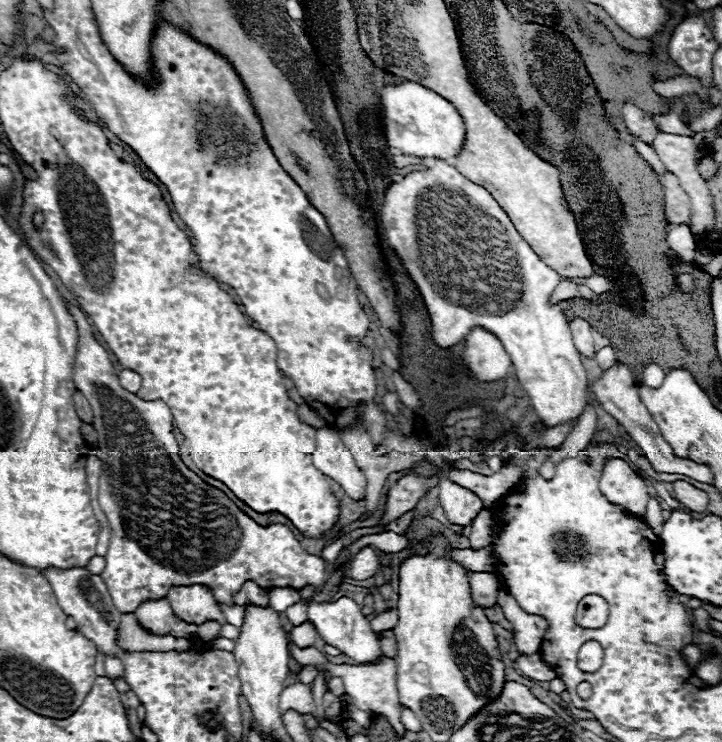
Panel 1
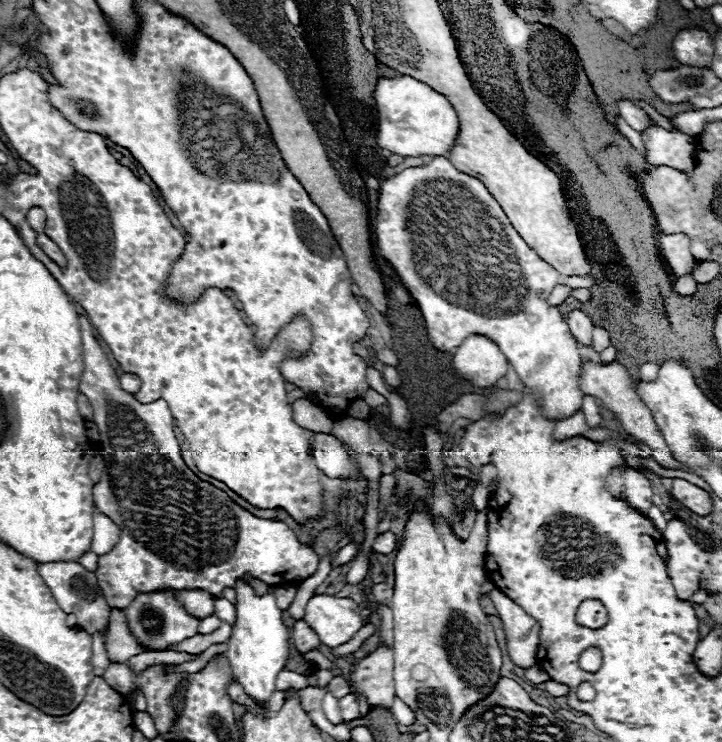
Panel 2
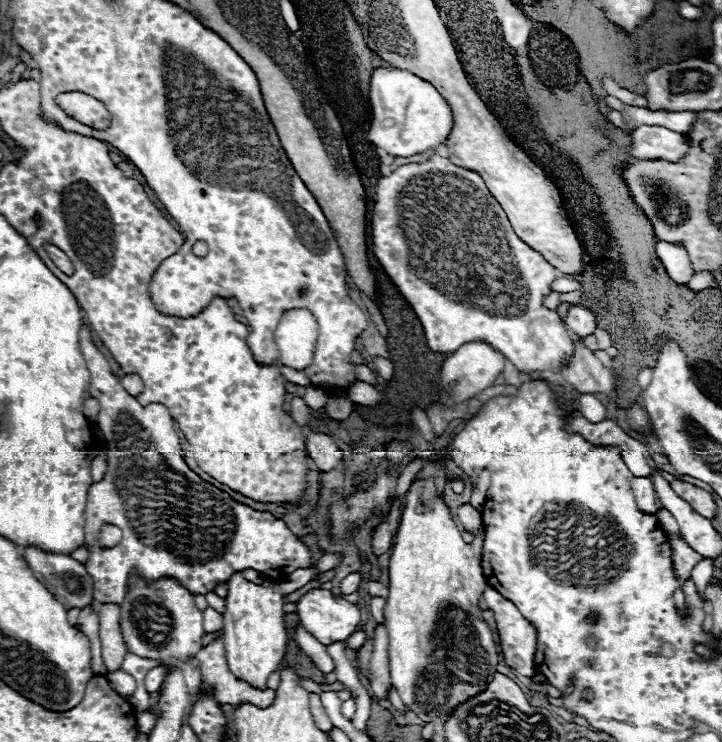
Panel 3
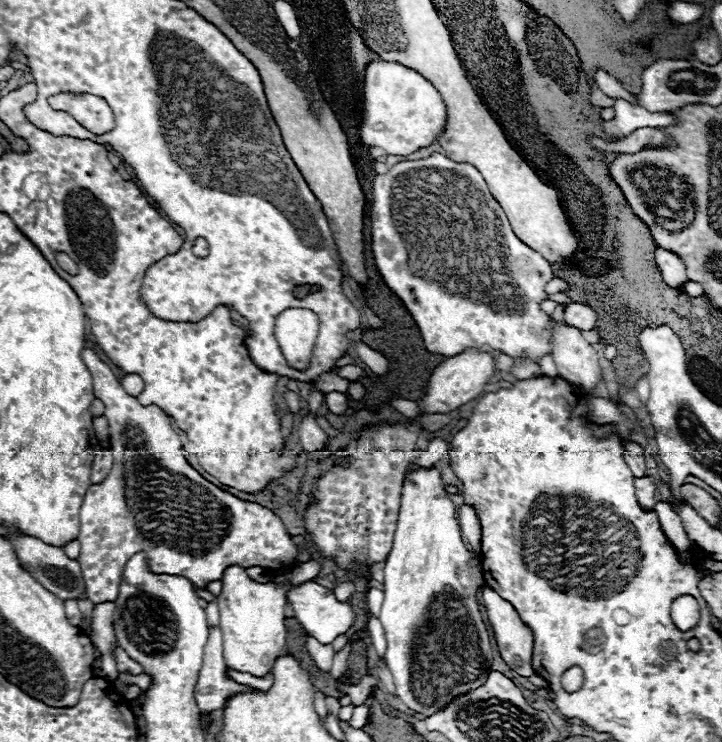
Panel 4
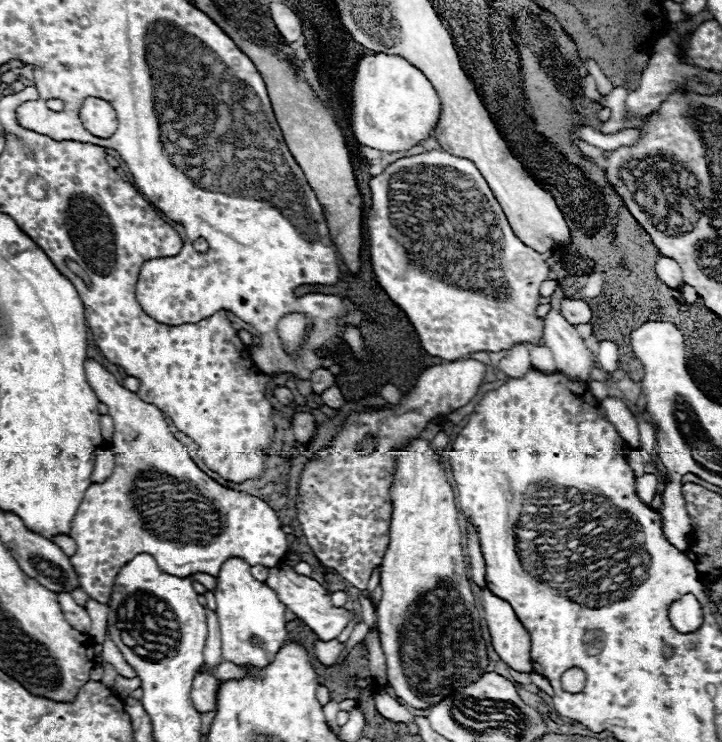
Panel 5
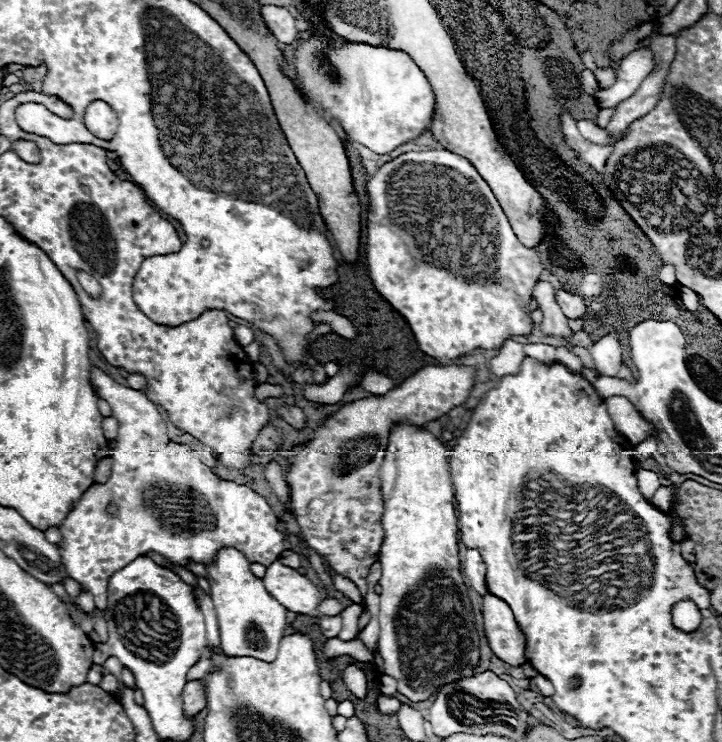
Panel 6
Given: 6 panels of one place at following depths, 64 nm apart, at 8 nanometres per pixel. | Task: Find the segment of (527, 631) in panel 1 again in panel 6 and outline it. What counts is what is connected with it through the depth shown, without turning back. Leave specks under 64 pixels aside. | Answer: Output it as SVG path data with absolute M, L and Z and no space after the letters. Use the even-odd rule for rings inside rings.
M486 594L482 616L484 616L484 632L492 652L508 664L514 664L514 666L524 664L526 662L524 636L514 620L510 606L504 600L492 594Z

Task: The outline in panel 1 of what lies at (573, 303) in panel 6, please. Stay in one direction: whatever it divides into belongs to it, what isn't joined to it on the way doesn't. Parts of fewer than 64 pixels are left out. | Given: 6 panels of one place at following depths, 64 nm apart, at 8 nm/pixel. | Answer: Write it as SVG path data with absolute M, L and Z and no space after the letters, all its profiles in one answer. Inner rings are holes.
M574 318L570 322L570 330L572 330L572 338L574 338L574 344L576 344L578 352L586 354L586 356L592 356L594 354L592 326L586 320L582 320L582 318Z

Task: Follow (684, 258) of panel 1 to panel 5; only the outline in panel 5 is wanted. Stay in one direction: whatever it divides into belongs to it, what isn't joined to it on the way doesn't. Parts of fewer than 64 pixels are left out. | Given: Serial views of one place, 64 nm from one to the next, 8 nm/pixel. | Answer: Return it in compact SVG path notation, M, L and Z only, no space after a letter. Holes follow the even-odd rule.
M660 256L660 260L656 262L656 274L670 288L680 288L684 284L682 282L682 270L672 258Z

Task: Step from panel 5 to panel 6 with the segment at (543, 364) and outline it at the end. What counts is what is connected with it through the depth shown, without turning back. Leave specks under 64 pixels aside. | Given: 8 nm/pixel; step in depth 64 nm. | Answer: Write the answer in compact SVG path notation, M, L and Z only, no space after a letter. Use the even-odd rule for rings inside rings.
M534 342L534 344L524 344L524 352L526 352L526 356L530 356L530 358L542 360L542 362L554 362L556 348L550 346L550 344Z

